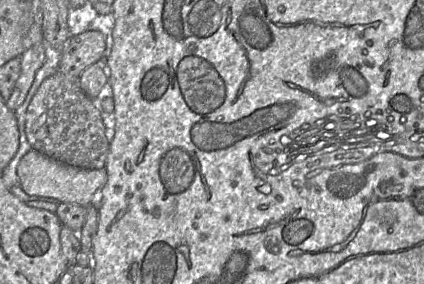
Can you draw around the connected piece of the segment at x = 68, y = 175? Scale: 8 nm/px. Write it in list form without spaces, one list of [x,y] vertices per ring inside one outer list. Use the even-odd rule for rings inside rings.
[[[30,150],[19,162],[17,168],[19,186],[31,196],[49,197],[62,203],[88,206],[92,199],[99,196],[107,182],[107,171],[101,169],[84,169],[73,167],[46,155]]]

